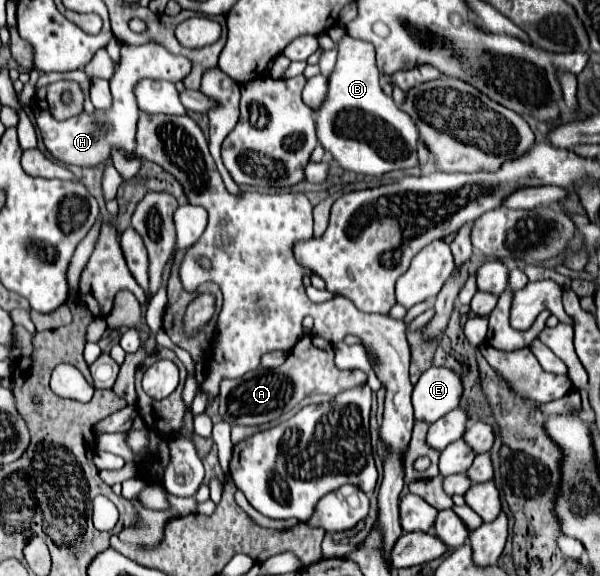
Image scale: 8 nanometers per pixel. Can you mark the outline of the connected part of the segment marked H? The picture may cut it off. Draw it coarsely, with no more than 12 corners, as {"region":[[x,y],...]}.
{"region":[[122,45],[112,107],[56,121],[36,109],[50,155],[96,167],[136,145],[140,79],[182,81],[190,61]]}

